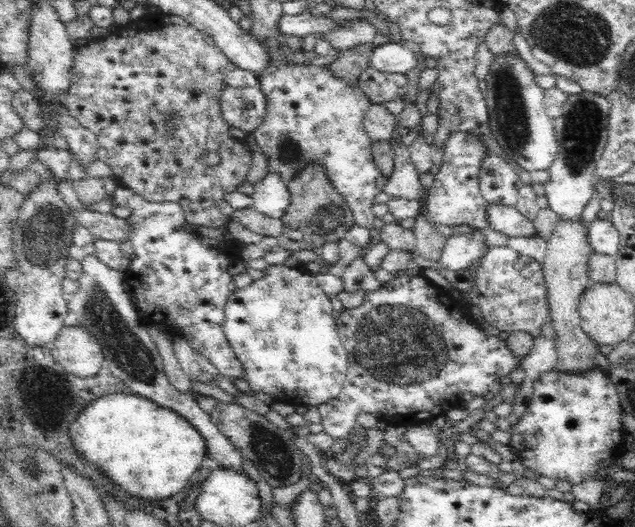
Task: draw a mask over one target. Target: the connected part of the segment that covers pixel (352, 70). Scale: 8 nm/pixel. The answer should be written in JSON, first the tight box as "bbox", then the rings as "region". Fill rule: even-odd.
{"bbox":[329,44,376,84],"region":[[[360,44],[356,48],[336,51],[338,57],[329,64],[334,78],[347,80],[349,84],[359,84],[360,74],[371,65],[370,54],[376,48],[373,44]]]}

